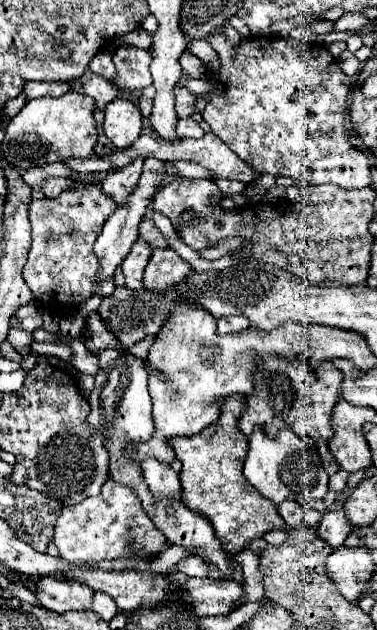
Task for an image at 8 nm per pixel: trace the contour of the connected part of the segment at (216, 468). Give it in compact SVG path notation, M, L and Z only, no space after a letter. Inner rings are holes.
M230 396L228 400L220 400L220 418L218 422L210 424L208 428L204 428L200 434L196 436L188 436L188 438L172 438L168 444L172 446L174 454L178 456L178 460L182 462L182 470L180 470L180 484L182 484L182 502L202 514L208 516L208 520L212 522L218 540L222 540L222 548L230 554L238 554L244 546L248 546L250 540L264 536L268 530L276 530L276 528L286 528L284 518L278 514L276 504L272 504L270 500L266 500L264 496L260 496L246 480L242 474L242 464L246 458L246 450L248 450L248 440L246 436L238 430L238 418L242 416L242 410L246 408L246 398L244 396Z

